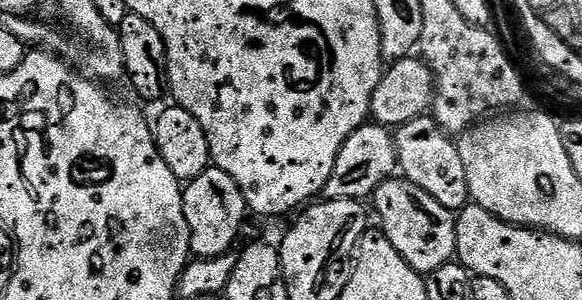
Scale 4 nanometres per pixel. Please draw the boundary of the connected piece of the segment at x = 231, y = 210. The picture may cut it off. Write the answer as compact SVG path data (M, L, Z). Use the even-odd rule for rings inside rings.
M211 165L200 177L189 180L185 184L182 200L184 201L184 217L188 217L190 230L190 253L194 259L215 259L221 255L231 254L235 249L234 242L246 223L248 208L244 201L244 193L228 173Z

